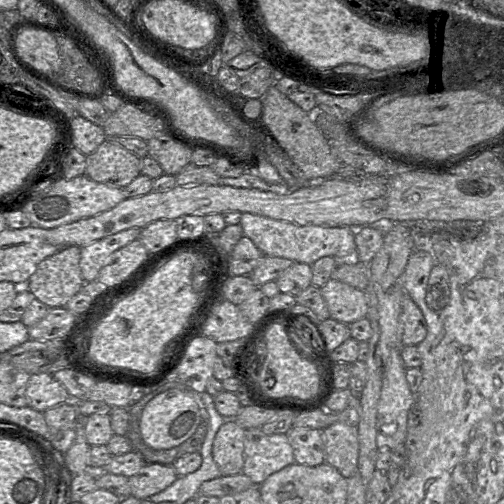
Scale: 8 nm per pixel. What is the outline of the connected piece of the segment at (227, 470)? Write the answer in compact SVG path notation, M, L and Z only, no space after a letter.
M226 419L213 442L213 458L221 476L242 473L244 467L245 429L234 419Z

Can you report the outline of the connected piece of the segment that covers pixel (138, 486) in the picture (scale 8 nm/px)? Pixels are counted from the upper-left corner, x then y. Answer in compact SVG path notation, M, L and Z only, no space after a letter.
M144 465L136 475L129 477L130 496L149 499L172 485L178 477L173 466Z

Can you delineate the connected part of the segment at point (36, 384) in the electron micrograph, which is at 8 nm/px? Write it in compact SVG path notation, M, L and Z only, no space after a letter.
M52 373L31 375L27 383L26 396L28 406L40 412L70 400L67 390Z

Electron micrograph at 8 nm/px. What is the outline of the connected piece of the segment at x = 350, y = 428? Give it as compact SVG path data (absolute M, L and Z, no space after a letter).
M335 422L322 430L325 462L336 468L346 479L358 473L359 441L357 426Z

